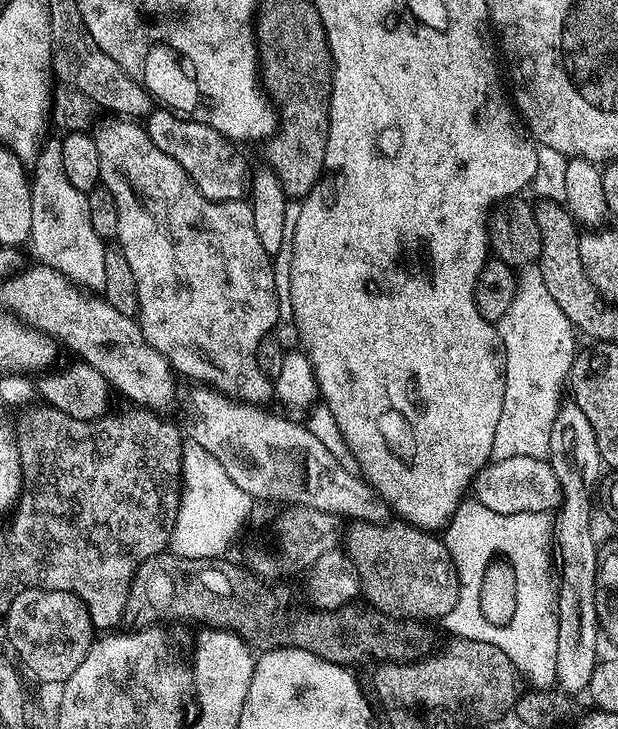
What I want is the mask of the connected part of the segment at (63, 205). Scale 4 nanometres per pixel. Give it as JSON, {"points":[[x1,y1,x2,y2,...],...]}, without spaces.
{"points":[[49,139,41,149,30,176,32,197,32,234,30,245,39,263,58,270,66,279,92,294,103,293,106,286,105,241,90,222,87,195,66,178,62,166,62,139]]}

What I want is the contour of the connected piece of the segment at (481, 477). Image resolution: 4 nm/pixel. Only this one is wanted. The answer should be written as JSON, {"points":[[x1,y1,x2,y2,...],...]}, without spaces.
{"points":[[519,456,492,460,484,465,474,481,474,496,481,504,498,514,548,512,562,499,562,489,547,459,538,456]]}

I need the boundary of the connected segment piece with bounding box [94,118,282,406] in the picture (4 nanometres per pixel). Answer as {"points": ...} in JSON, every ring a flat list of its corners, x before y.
{"points":[[116,118,113,124,103,124,95,129,94,135,98,146,98,166,100,167,100,184,114,194,114,202,118,202,118,230,115,239,120,249,126,254,130,261,130,271,134,273,134,282,138,290,138,323,146,342,158,350,171,362,173,369,181,377,189,376,192,380,201,380,202,385,209,389,216,389,232,400,239,400,241,404,267,405,267,400,273,399,273,381,262,370,256,361,258,342,262,342,273,331,276,319,282,303,282,296,276,293,276,281,278,275,273,268,273,257,268,255,259,242,258,233,254,228,254,214,252,205,247,199,242,200,211,200,206,198,194,186,194,182,170,158,170,154,162,154,158,146,154,146,152,139,148,137,148,129,143,123,132,118]]}

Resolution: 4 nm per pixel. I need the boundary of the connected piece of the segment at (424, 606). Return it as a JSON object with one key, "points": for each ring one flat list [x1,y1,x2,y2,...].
{"points":[[399,518,385,523,353,519,347,525,342,544,356,569,359,595,368,599,373,604,369,605,384,618,409,622,439,621,446,615,446,610,438,610,438,613,432,610,432,544,437,544,440,539,439,535,405,524]]}

